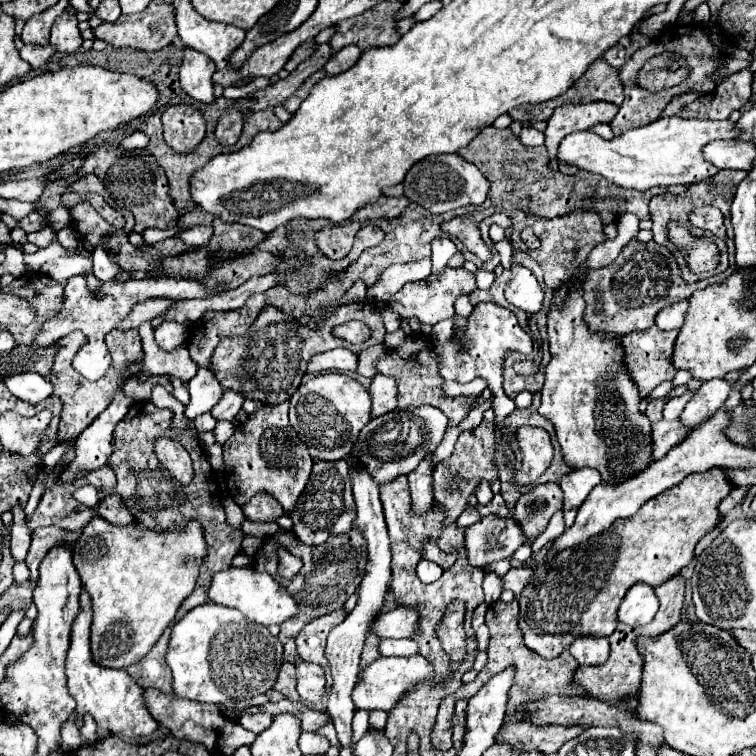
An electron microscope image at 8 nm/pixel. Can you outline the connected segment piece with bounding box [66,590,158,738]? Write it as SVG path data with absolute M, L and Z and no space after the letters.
M84 590L80 594L80 612L72 624L70 634L70 650L66 656L66 676L68 676L68 690L76 700L78 714L90 714L98 724L98 736L106 738L112 734L122 736L144 736L152 734L158 728L158 722L150 716L144 706L142 688L134 684L126 670L112 670L102 668L92 660L90 654L90 622L92 622L92 600Z

